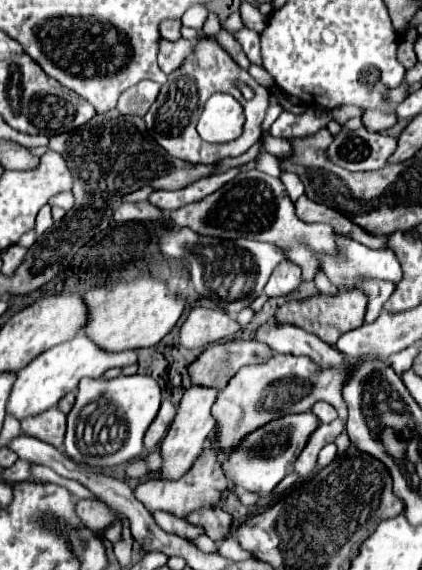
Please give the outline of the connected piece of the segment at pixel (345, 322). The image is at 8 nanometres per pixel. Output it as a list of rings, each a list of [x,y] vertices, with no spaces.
[[[351,290],[351,292],[341,292],[339,296],[331,298],[325,294],[319,294],[311,300],[303,300],[303,302],[287,302],[283,304],[273,320],[281,322],[281,324],[295,324],[315,336],[319,336],[323,342],[335,346],[335,342],[339,340],[339,336],[343,336],[349,330],[355,330],[363,324],[363,316],[365,316],[365,308],[367,308],[367,296],[361,290]]]

